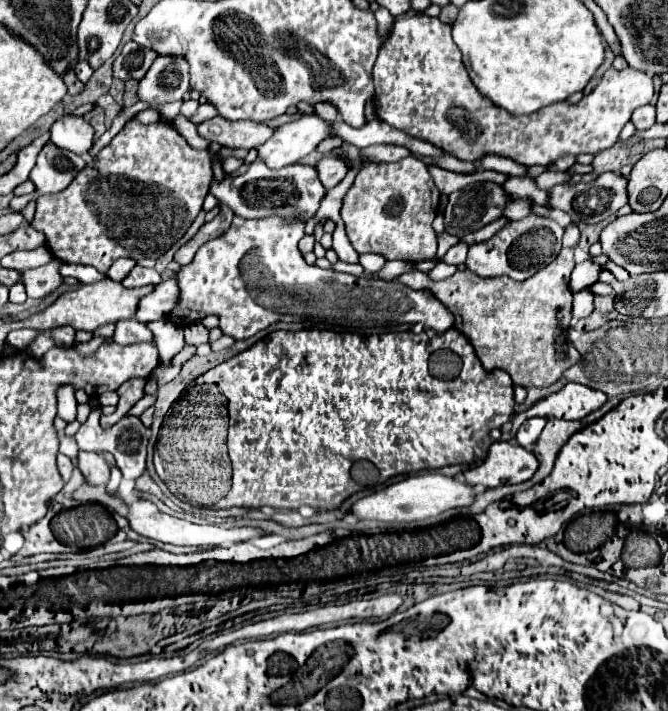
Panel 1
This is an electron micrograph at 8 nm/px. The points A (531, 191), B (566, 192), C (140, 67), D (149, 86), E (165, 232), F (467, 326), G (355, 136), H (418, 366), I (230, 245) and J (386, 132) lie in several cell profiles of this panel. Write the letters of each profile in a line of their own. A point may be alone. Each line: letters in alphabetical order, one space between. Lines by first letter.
A
B
C
D
E
F
G J
H
I

